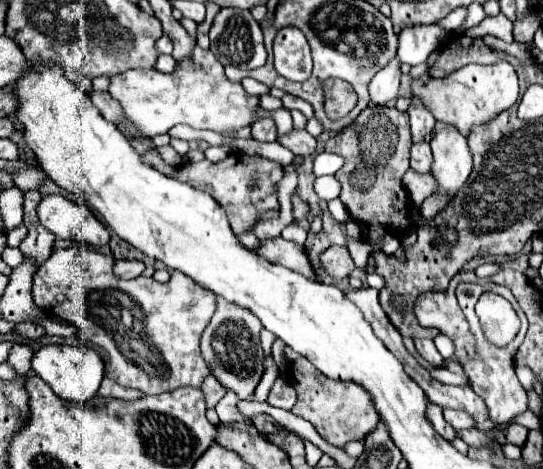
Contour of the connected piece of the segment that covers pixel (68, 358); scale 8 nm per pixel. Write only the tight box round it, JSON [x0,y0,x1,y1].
[32,344,104,404]

